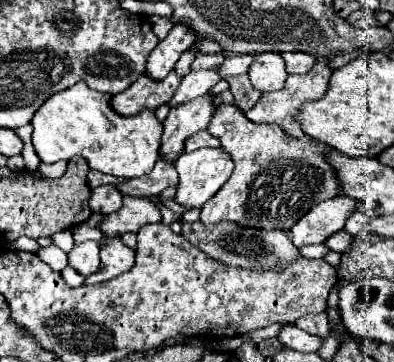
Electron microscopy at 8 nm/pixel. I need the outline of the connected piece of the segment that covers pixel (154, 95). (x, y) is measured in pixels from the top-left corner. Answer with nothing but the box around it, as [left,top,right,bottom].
[112,70,180,116]

